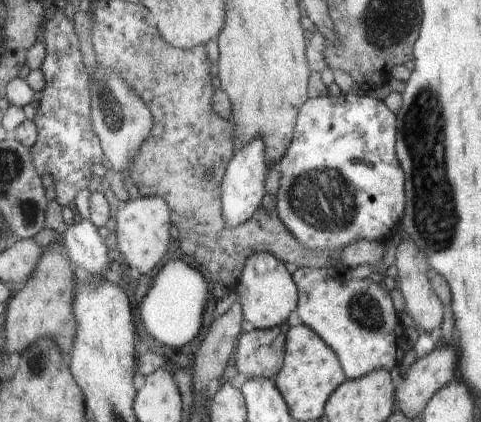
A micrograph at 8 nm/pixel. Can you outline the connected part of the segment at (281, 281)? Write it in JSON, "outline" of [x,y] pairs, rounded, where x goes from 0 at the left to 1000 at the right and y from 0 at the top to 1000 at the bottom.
{"outline":[[[534,595],[514,609],[489,697],[503,730],[505,756],[518,761],[530,780],[563,780],[611,758],[622,709],[617,678],[593,623],[559,597]]]}

